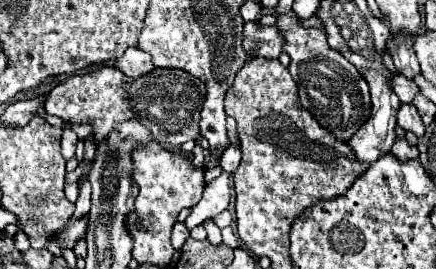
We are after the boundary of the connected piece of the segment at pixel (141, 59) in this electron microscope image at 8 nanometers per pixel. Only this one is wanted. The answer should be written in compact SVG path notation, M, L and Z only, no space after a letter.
M130 46L116 60L116 66L126 74L126 78L138 78L138 76L142 76L142 74L146 74L154 68L154 64L150 60L150 54L144 52L142 48L136 48L136 46Z

